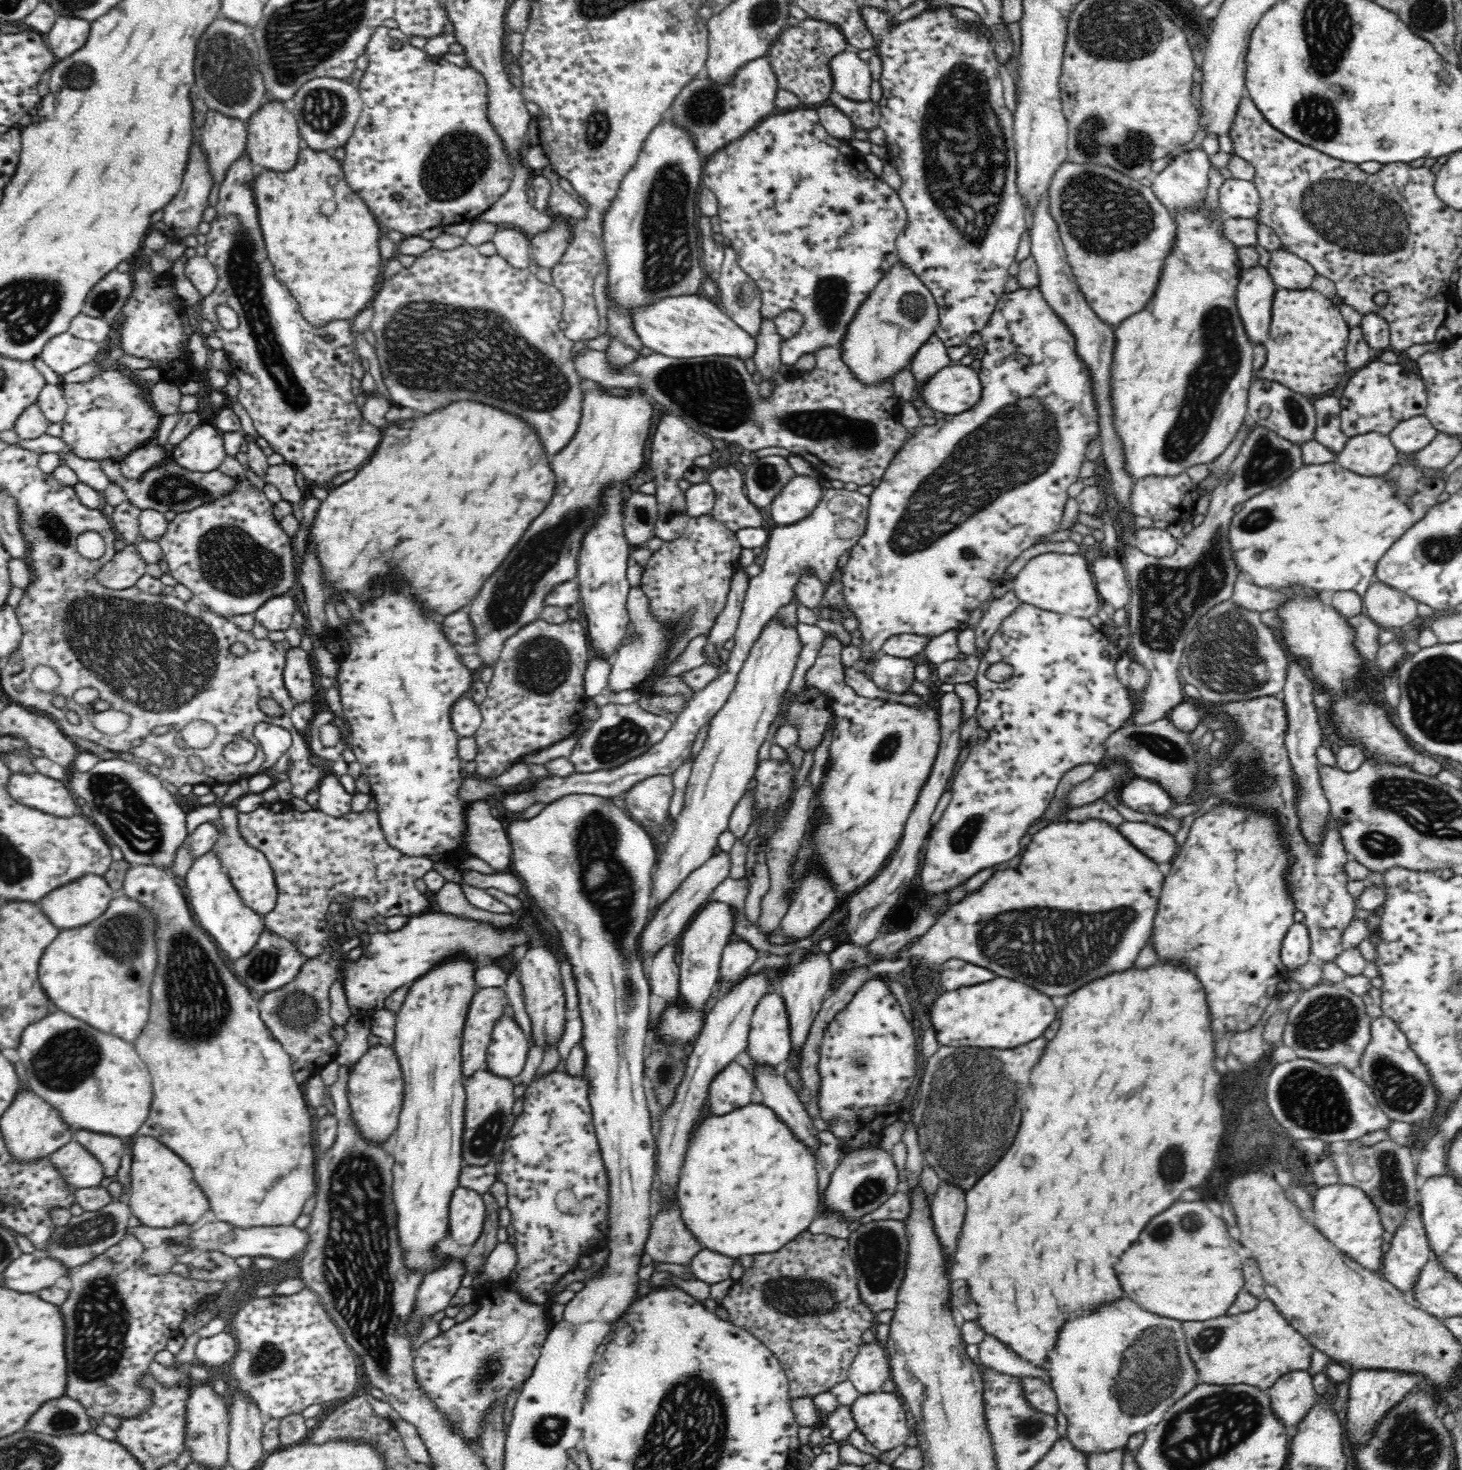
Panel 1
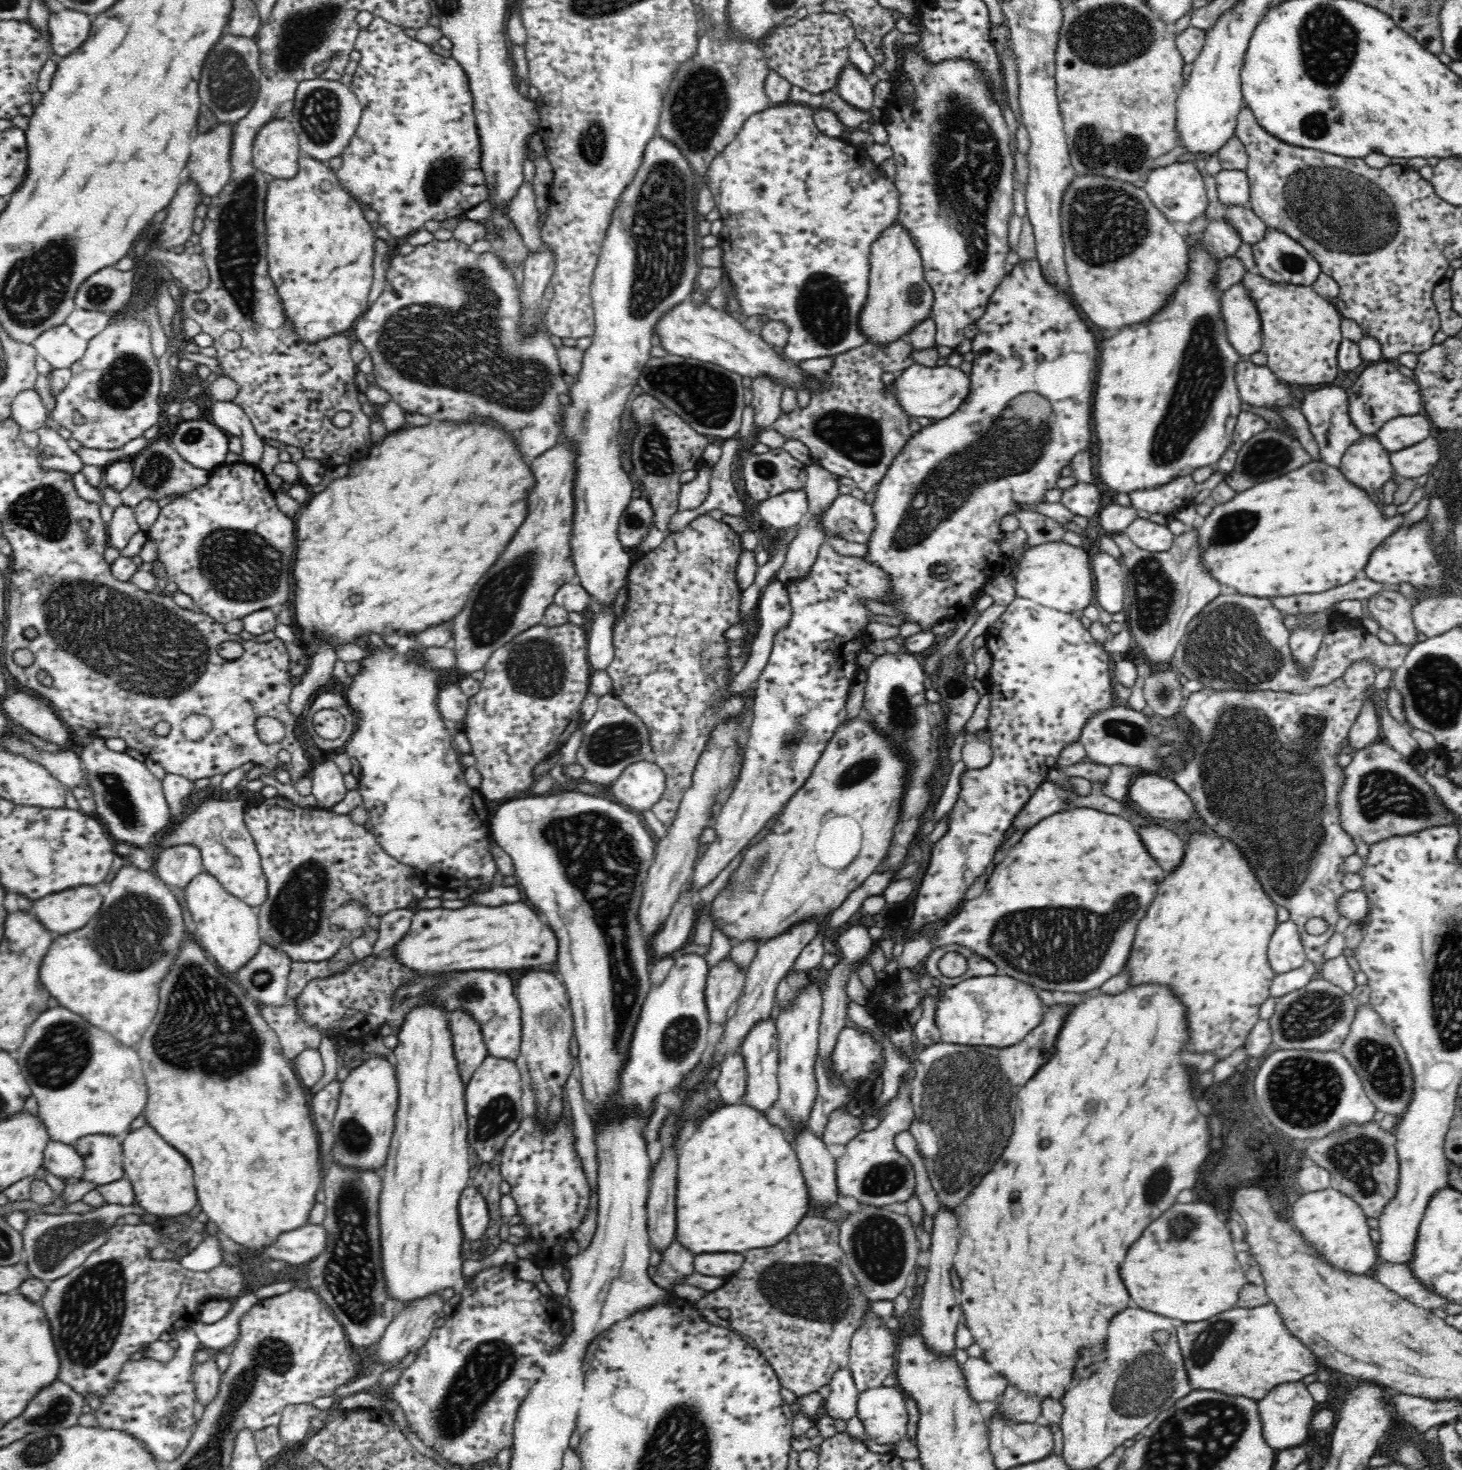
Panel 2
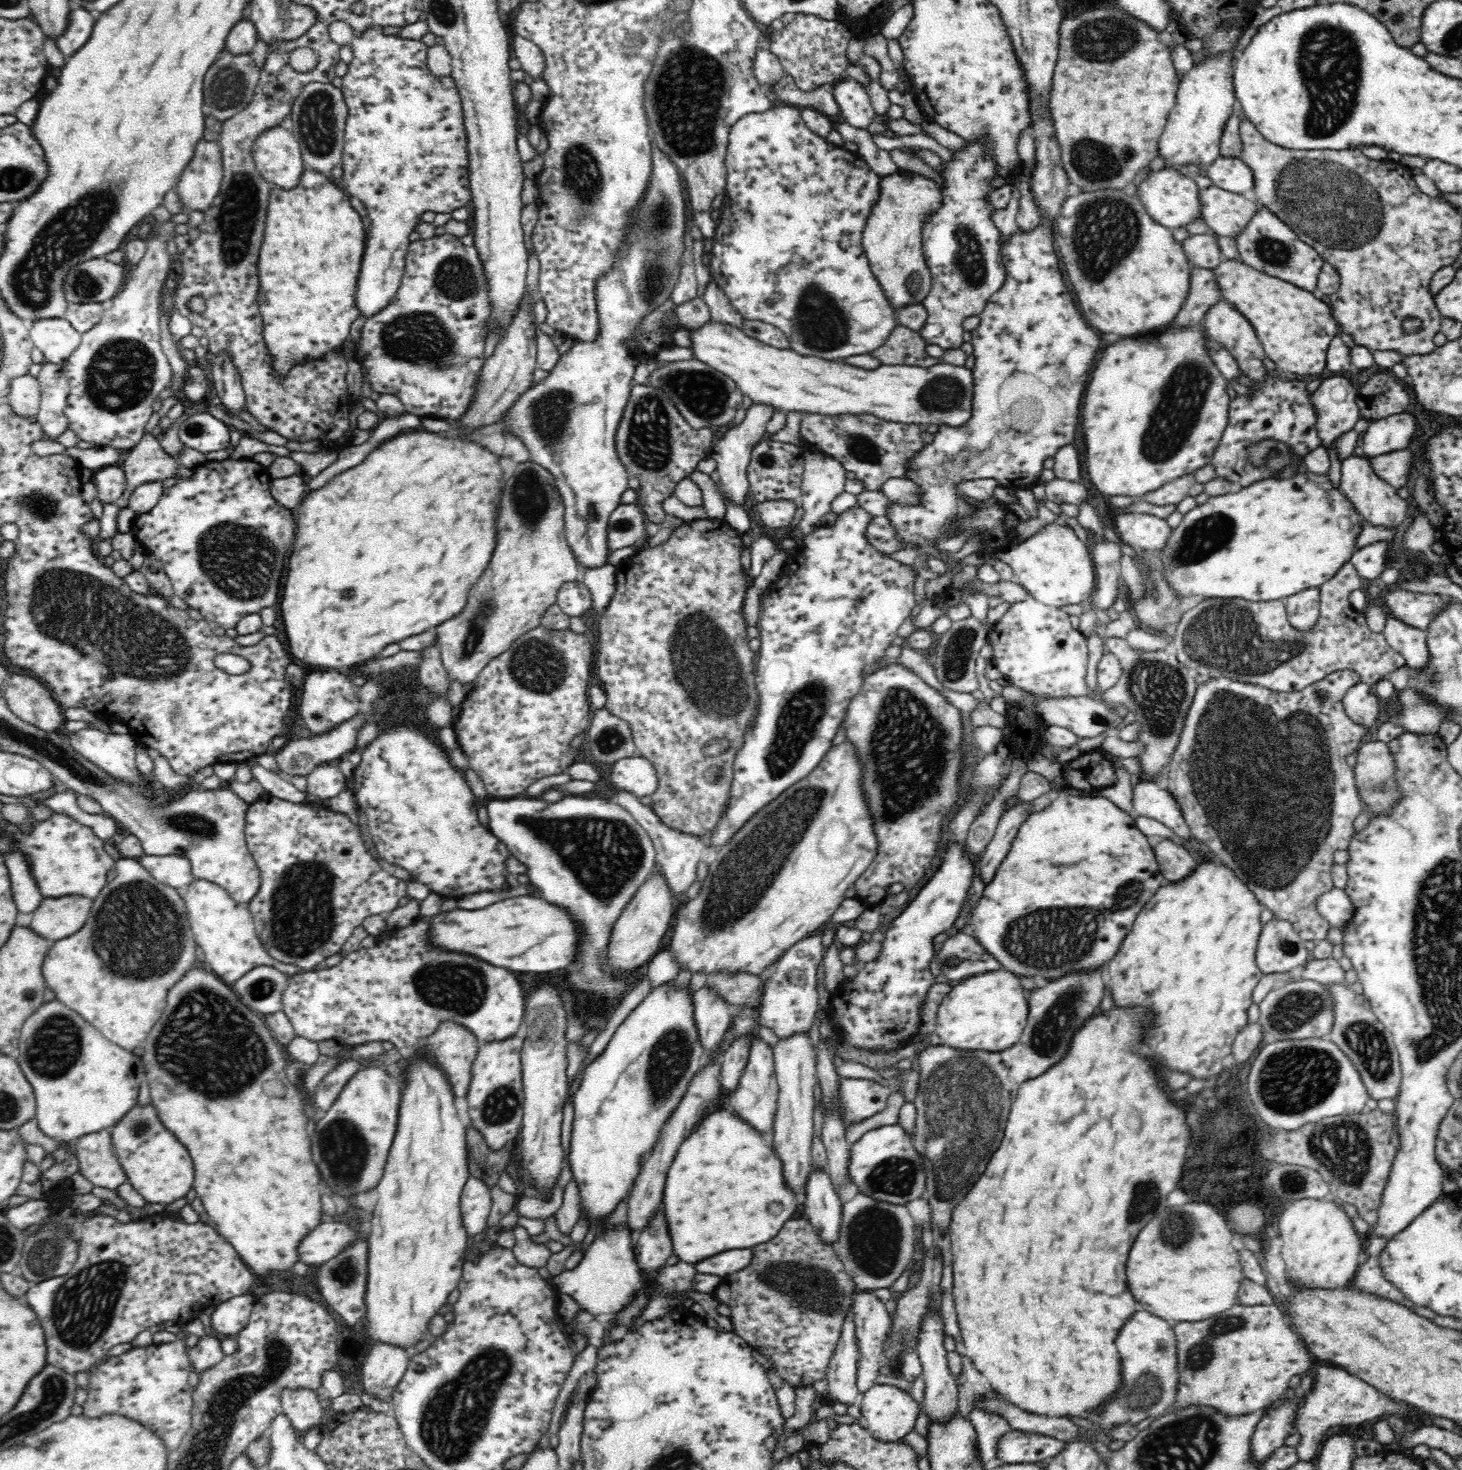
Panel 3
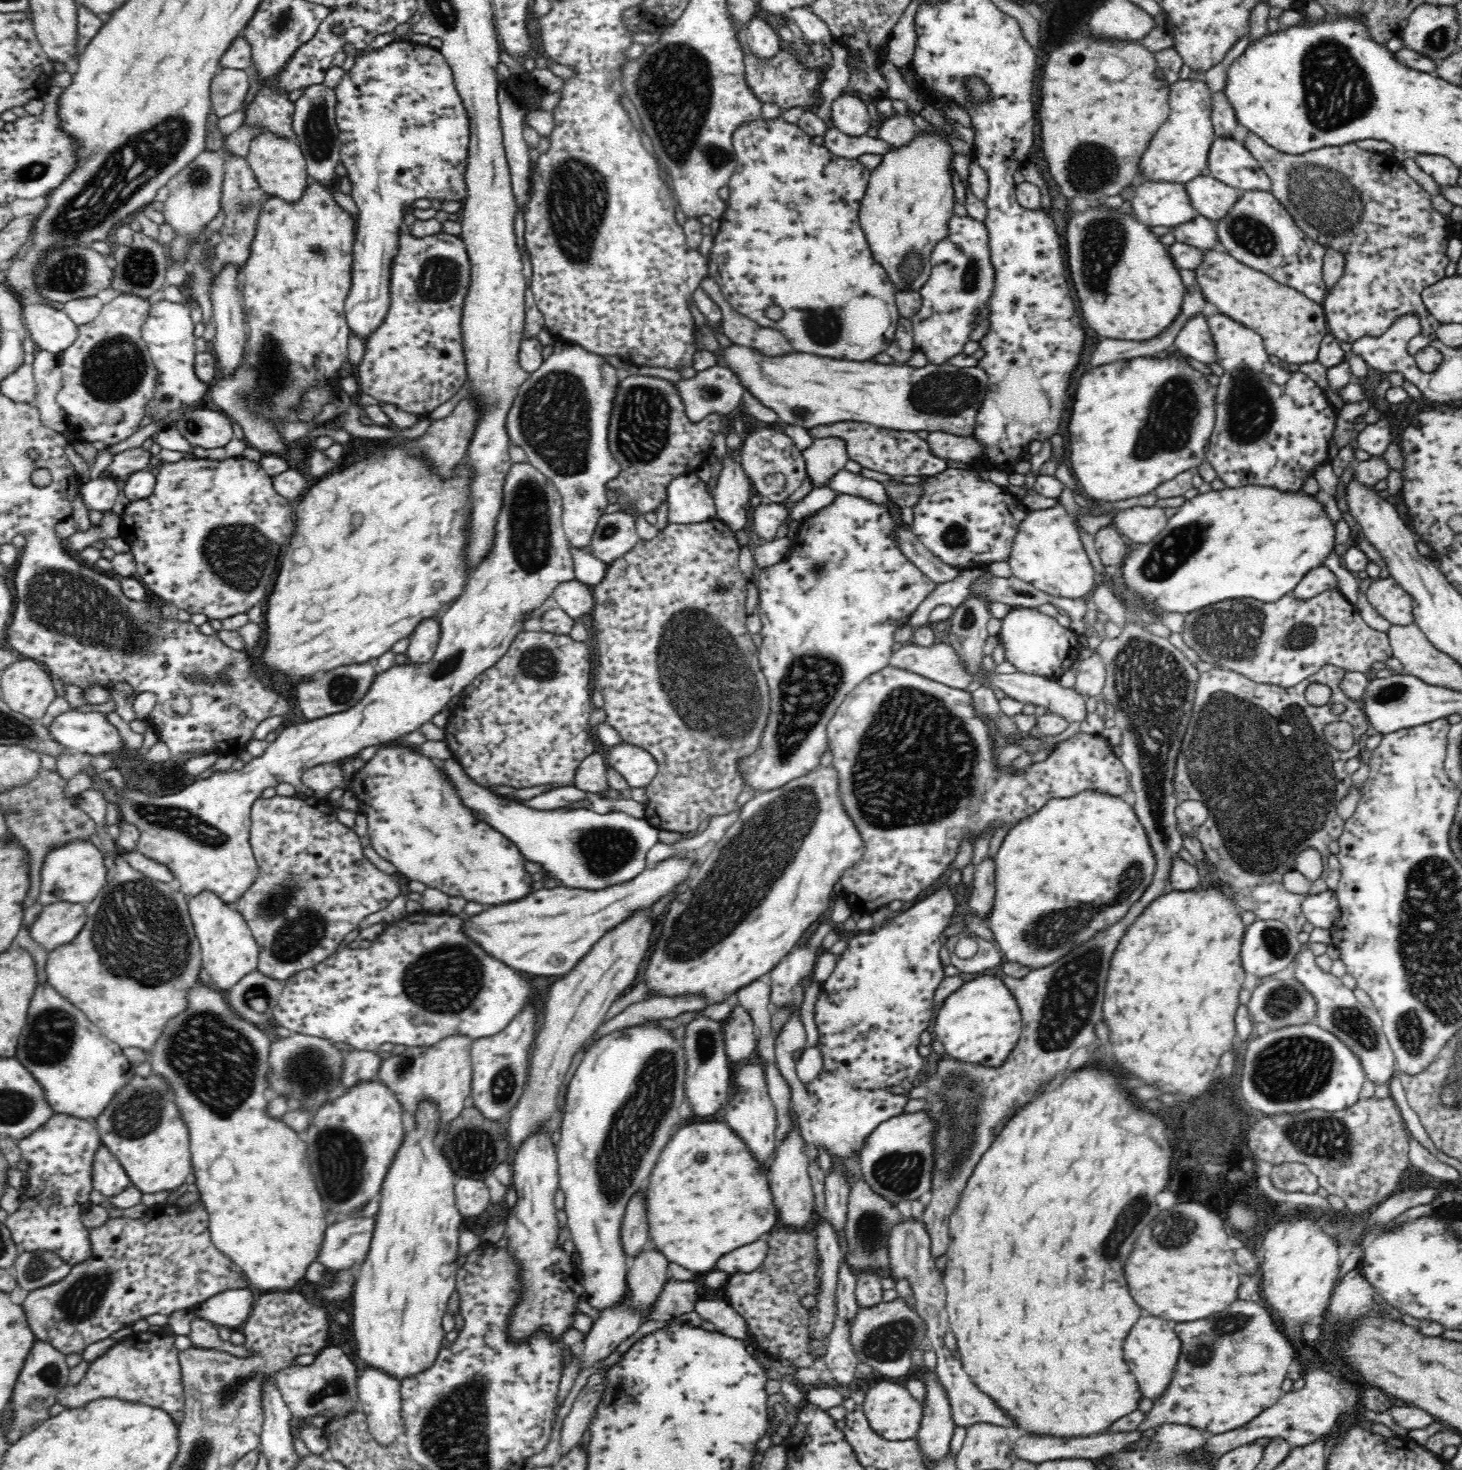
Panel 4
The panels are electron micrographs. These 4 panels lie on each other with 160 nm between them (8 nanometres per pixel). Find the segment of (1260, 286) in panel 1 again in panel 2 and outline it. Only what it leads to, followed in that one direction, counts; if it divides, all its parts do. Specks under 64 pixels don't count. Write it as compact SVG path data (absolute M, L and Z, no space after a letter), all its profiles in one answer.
M1243 282L1232 284L1222 293L1222 316L1230 344L1244 359L1261 350L1262 321L1254 299Z

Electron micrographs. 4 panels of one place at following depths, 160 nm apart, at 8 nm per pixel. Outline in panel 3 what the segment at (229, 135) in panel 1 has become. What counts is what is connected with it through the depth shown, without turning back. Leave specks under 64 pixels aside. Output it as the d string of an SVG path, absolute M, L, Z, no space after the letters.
M202 139L194 157L178 179L174 190L188 213L204 211L217 196L223 181L223 159L219 141Z

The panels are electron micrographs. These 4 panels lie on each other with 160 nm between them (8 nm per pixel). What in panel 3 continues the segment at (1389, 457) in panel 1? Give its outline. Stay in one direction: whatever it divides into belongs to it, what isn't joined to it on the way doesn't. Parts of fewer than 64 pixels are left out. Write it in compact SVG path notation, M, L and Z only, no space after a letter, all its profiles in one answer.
M1352 454L1341 460L1341 482L1339 488L1364 521L1373 526L1399 527L1408 516L1408 503L1399 498L1396 489L1376 474L1371 457Z

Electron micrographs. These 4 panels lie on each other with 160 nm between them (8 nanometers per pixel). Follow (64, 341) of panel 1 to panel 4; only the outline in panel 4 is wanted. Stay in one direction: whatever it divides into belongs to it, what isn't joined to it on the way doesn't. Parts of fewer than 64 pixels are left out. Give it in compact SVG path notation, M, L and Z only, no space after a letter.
M46 304L23 305L23 323L38 349L59 355L72 346L79 326L63 311Z

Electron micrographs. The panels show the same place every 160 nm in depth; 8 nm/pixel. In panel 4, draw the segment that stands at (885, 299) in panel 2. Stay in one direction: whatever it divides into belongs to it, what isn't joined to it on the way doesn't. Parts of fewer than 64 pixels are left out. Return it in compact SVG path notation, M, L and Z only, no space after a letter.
M919 133L910 144L896 147L884 156L878 169L871 171L859 208L859 225L868 241L874 261L882 265L897 292L919 292L931 275L932 249L946 234L946 224L954 213L951 162L954 150L939 135Z

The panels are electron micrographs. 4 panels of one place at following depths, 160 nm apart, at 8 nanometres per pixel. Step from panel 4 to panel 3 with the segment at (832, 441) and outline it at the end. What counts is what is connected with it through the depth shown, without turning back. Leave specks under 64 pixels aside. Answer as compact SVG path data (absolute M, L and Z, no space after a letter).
M806 452L803 481L801 484L801 497L799 499L799 503L802 509L804 509L804 515L802 516L802 520L798 522L794 534L780 542L780 546L785 548L789 553L789 557L795 552L800 551L804 546L804 540L806 540L808 536L823 527L822 519L828 513L832 512L831 504L844 492L846 480L846 471L836 459L826 456L823 452L817 454Z

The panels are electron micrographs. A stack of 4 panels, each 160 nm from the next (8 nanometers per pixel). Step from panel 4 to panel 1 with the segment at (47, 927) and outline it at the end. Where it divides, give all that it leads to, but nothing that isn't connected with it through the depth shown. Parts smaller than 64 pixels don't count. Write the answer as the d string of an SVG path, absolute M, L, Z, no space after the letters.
M86 874L80 880L74 880L74 882L62 886L62 888L52 890L38 903L42 907L44 914L54 923L54 926L61 930L90 924L92 920L102 916L110 906L110 901L118 898L120 894L121 891L110 888L108 881L102 876Z

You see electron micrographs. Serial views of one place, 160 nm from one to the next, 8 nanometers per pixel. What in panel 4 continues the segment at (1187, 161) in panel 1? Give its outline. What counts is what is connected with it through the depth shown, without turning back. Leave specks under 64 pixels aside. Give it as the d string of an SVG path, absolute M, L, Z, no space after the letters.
M1144 180L1129 202L1140 222L1148 226L1178 226L1197 215L1185 183Z

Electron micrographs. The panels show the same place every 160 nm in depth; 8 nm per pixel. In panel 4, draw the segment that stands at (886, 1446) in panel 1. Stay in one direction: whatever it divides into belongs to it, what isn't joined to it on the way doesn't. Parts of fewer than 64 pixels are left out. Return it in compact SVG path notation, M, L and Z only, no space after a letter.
M889 1379L868 1387L865 1390L865 1399L860 1408L864 1411L874 1432L885 1439L895 1441L914 1438L919 1431L923 1417L921 1402L914 1398L904 1385Z

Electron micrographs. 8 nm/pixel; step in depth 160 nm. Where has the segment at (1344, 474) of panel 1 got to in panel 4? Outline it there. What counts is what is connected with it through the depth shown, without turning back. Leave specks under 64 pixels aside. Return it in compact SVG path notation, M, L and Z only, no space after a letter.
M1227 486L1226 490L1220 491L1212 489L1204 494L1198 494L1196 498L1192 498L1192 500L1186 501L1183 506L1180 506L1176 515L1168 520L1164 531L1160 532L1152 542L1142 545L1130 545L1127 557L1119 568L1120 576L1124 578L1127 590L1134 592L1135 598L1140 598L1153 613L1165 610L1165 612L1178 612L1185 615L1205 606L1210 606L1210 604L1228 599L1248 597L1265 603L1276 602L1285 594L1291 593L1296 588L1296 585L1302 582L1302 578L1306 578L1306 574L1310 570L1316 570L1316 568L1325 566L1325 561L1335 548L1336 524L1329 518L1327 507L1317 498L1316 494L1306 493L1302 489L1300 492L1298 490L1296 492L1294 490L1292 492L1288 492L1288 490L1278 492L1278 490L1268 488L1268 486L1242 486L1242 488L1230 488Z

